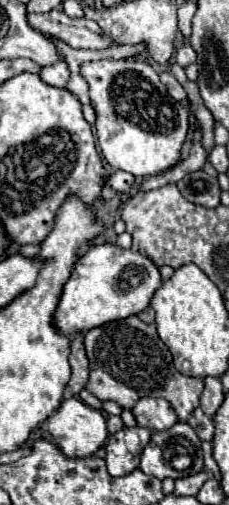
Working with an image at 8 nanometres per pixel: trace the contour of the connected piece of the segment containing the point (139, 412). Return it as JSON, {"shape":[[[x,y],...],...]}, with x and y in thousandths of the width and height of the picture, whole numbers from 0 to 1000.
{"shape":[[[611,788],[576,820],[594,824],[603,844],[629,844],[664,855],[734,851],[777,836],[760,808],[716,788]]]}

